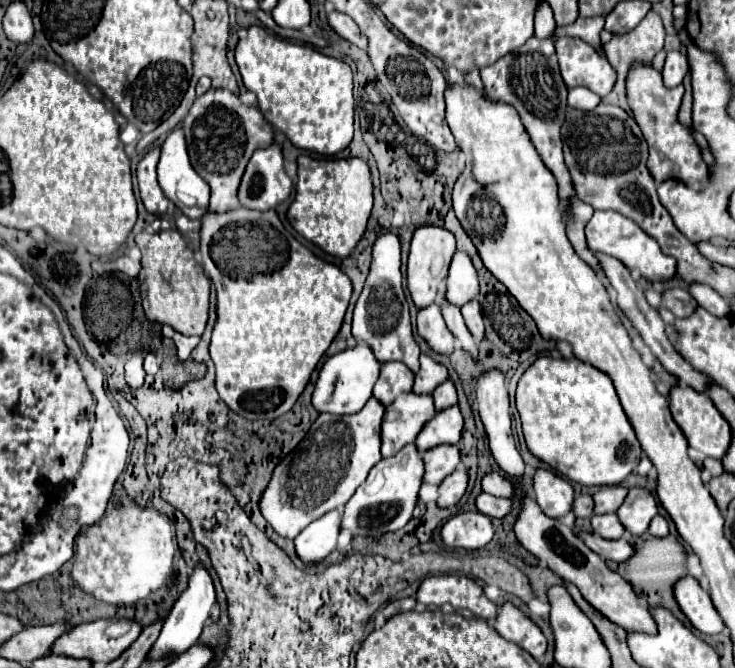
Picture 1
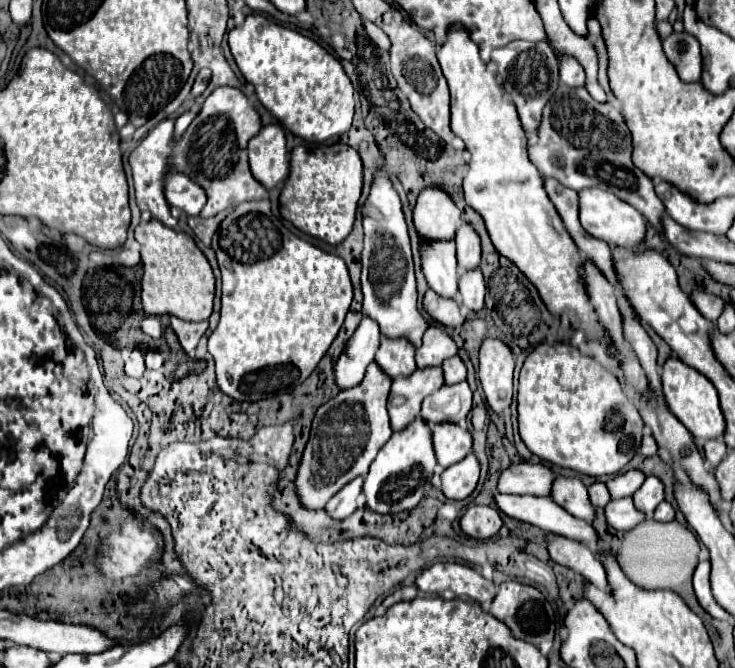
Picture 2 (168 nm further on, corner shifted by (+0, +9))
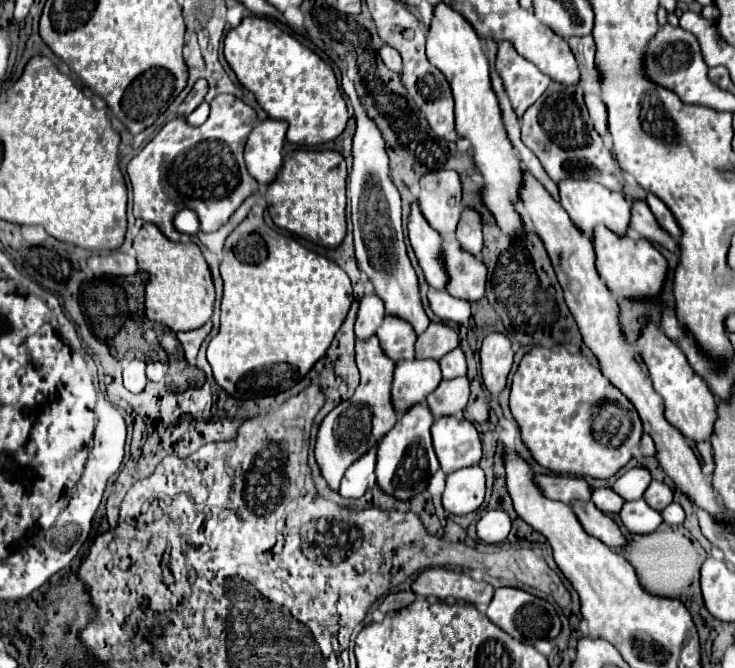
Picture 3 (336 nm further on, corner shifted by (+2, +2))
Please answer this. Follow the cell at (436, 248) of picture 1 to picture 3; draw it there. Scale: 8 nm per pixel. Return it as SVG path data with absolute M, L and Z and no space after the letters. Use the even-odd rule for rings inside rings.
M441 169L423 175L419 189L419 207L429 225L441 237L451 237L461 215L461 181L457 171Z

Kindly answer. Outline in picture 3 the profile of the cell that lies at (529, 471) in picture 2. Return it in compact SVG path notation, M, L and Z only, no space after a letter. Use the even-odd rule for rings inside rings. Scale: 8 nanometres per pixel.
M537 475L537 485L549 499L571 505L573 501L591 501L591 487L583 477Z

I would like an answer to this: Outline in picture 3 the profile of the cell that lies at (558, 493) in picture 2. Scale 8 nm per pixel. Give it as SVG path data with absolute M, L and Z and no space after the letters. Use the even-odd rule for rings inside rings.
M583 501L573 503L573 509L575 509L577 517L579 517L579 523L583 525L583 529L589 535L597 537L599 541L603 541L611 549L625 547L627 541L625 541L623 533L619 531L617 523L609 515L599 511L591 501L587 501L587 503L583 503Z

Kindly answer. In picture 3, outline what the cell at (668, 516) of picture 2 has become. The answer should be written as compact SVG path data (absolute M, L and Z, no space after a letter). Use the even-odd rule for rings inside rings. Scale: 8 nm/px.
M671 503L661 511L667 525L681 525L685 521L685 511L679 503Z

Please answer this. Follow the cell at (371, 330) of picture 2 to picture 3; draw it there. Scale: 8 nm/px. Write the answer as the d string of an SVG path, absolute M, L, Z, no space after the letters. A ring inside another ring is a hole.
M373 291L365 293L361 297L361 305L359 305L359 313L357 313L355 335L359 339L371 337L373 333L377 333L377 327L383 317L385 317L385 305L381 303L381 297L377 297Z

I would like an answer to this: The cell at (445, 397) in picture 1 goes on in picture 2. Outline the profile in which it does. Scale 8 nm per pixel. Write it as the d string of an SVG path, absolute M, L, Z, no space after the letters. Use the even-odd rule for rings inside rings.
M459 356L447 358L447 360L443 362L445 384L457 384L459 380L465 380L465 374L467 374L467 368L465 368L465 364L461 362Z

